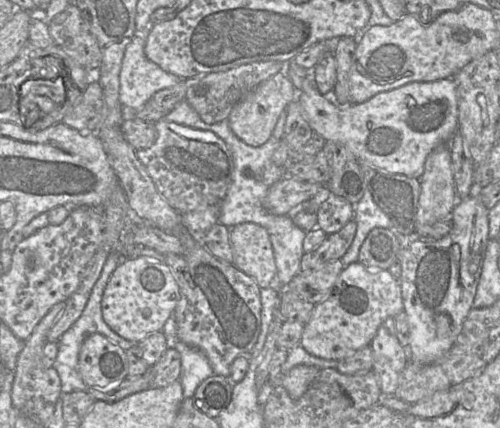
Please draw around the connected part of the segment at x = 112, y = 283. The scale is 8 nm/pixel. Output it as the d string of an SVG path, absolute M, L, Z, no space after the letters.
M137 257L121 262L110 276L101 301L102 318L118 336L139 343L150 334L162 331L179 298L178 284L164 262Z

